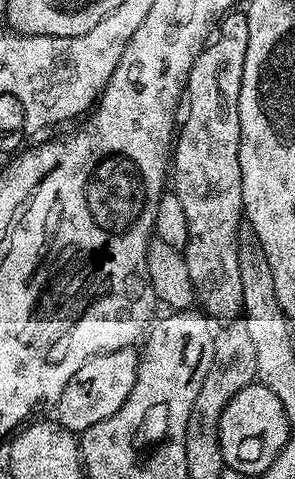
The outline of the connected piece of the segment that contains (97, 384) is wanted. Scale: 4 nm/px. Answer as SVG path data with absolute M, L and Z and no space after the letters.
M135 347L90 358L90 362L79 368L70 382L66 382L66 390L62 390L54 405L55 419L66 430L79 434L94 426L94 422L102 422L102 418L118 414L122 402L126 402L126 398L130 398L130 390L134 390L139 365L140 352Z

